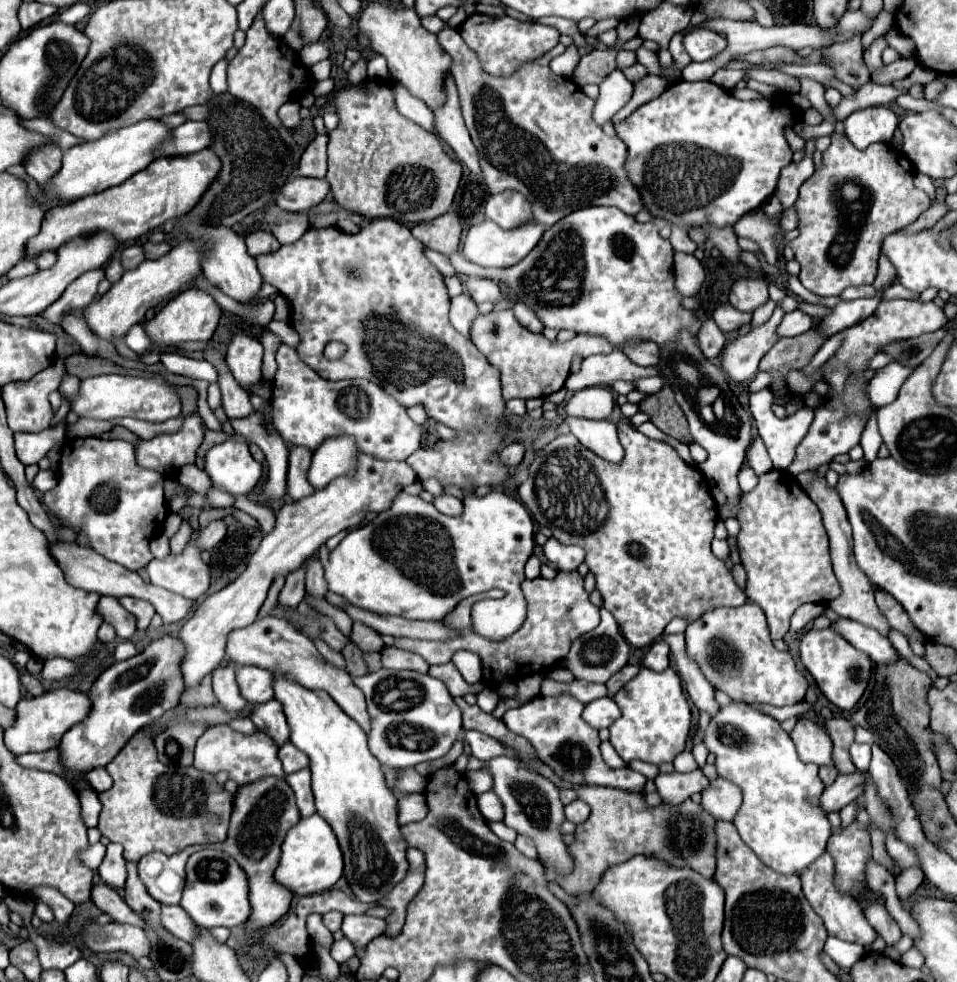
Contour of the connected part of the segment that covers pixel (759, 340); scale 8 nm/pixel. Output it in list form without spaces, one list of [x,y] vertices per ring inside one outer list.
[[[776,308],[770,320],[752,328],[748,334],[738,336],[724,348],[720,364],[732,382],[750,382],[756,376],[762,356],[774,346],[774,342],[778,342],[776,328],[782,316],[782,308]]]

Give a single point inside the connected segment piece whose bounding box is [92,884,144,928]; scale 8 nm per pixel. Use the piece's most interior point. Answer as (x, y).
(106, 898)

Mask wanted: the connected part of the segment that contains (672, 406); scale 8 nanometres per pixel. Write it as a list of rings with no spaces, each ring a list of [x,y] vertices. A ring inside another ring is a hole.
[[[664,386],[658,394],[648,396],[644,402],[640,402],[640,408],[650,416],[652,424],[658,426],[664,434],[680,442],[690,442],[688,420],[680,410],[674,398],[674,390],[670,386]]]

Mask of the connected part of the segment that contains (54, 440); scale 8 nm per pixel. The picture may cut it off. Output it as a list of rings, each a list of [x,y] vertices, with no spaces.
[[[66,420],[60,421],[54,428],[38,434],[14,434],[16,454],[24,466],[38,464],[54,446],[60,446],[66,440]]]

